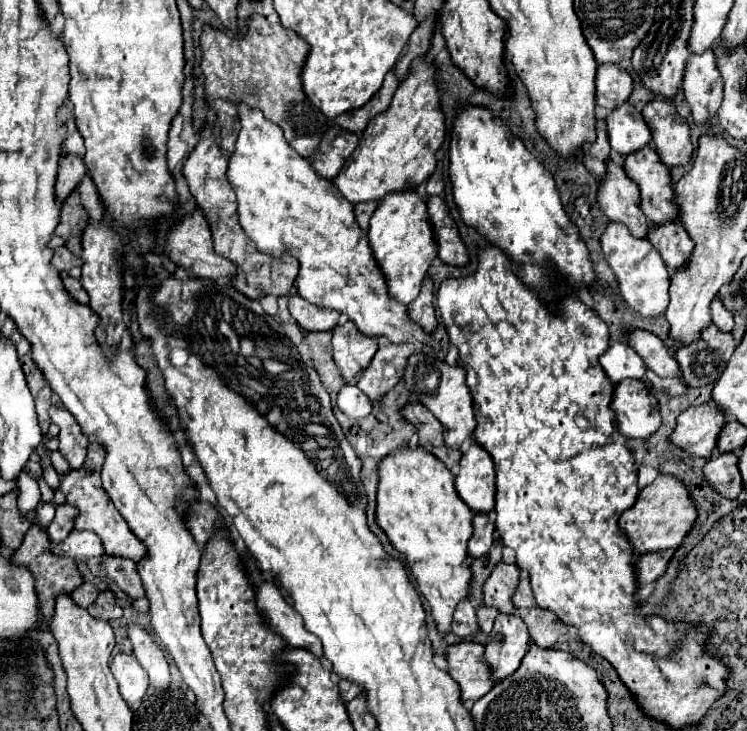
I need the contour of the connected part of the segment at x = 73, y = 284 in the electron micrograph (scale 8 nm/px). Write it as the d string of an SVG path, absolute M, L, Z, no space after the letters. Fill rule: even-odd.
M61 272L61 280L63 280L65 290L67 290L79 304L87 304L87 302L89 302L89 296L87 296L87 292L83 290L83 286L81 286L79 280L71 278L67 272Z

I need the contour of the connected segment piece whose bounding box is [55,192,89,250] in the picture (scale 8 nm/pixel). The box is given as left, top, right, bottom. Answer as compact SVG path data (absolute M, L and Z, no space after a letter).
M73 192L61 206L61 222L55 228L55 234L65 240L69 250L81 250L79 238L87 222L89 222L89 214L81 204L79 194Z

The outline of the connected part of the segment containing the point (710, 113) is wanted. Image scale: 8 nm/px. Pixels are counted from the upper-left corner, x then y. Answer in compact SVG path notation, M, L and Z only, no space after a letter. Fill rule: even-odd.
M711 50L689 56L683 78L683 94L697 126L713 120L723 102L723 80Z

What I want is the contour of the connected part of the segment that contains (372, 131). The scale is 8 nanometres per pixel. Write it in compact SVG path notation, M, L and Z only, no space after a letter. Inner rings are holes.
M417 58L413 62L411 74L399 84L389 108L383 114L377 114L367 128L363 130L359 144L355 152L349 156L349 160L343 164L343 170L333 178L333 186L353 204L359 202L381 202L387 194L391 192L405 192L413 190L419 184L427 182L429 176L435 170L435 154L441 148L445 140L445 118L443 112L439 110L439 98L437 98L437 86L435 86L435 66L429 64L423 58Z

